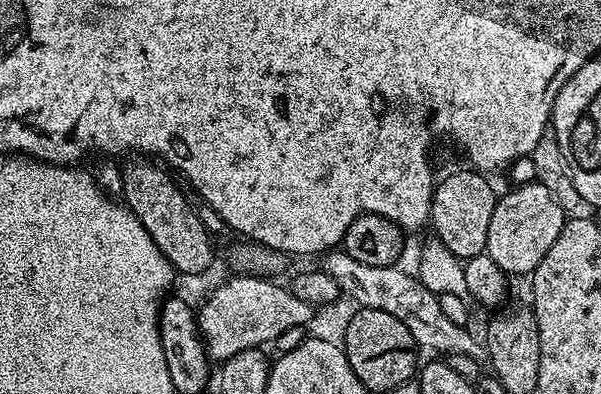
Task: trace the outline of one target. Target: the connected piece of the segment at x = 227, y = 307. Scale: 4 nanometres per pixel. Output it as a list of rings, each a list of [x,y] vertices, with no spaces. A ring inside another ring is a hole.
[[[238,274],[237,279],[229,279],[222,287],[217,287],[205,299],[205,304],[197,311],[197,327],[201,331],[201,337],[205,341],[205,350],[208,351],[210,360],[224,361],[235,357],[235,353],[246,351],[252,347],[261,349],[266,345],[265,342],[275,341],[279,333],[283,333],[292,327],[305,327],[310,318],[315,314],[315,309],[299,297],[295,297],[292,290],[280,287],[273,283],[272,278],[258,277],[255,275]]]

